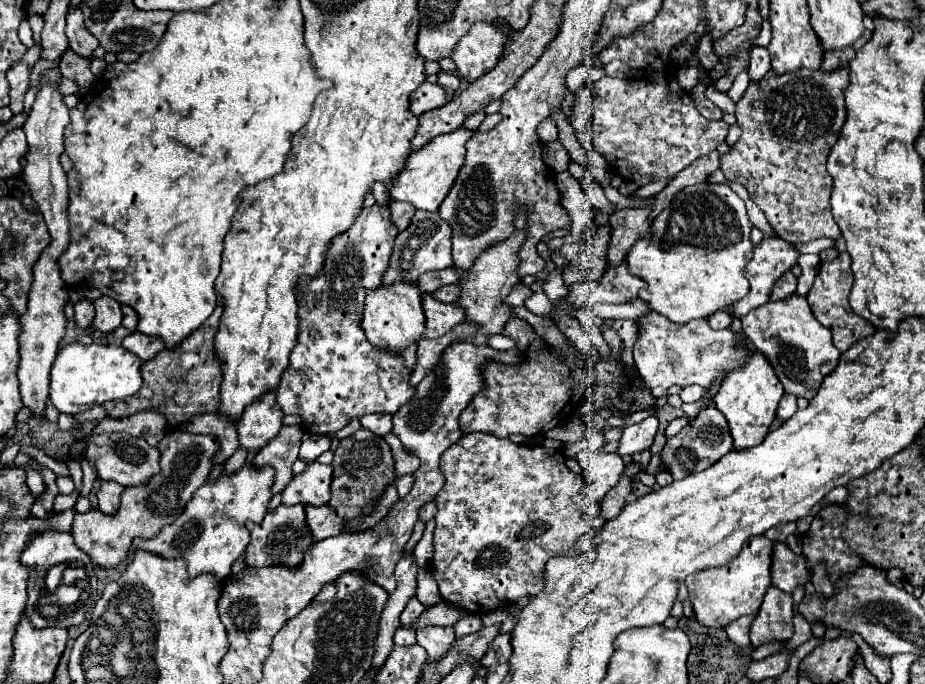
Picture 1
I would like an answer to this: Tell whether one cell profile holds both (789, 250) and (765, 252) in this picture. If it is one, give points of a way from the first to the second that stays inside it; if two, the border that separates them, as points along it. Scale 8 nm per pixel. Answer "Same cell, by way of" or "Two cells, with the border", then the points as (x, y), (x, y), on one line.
Same cell, by way of (786, 253)

